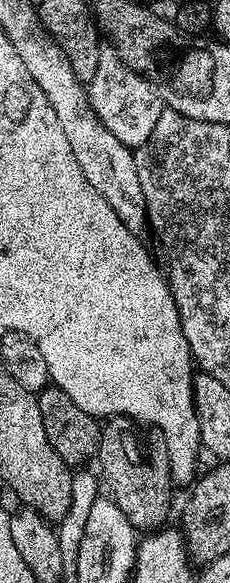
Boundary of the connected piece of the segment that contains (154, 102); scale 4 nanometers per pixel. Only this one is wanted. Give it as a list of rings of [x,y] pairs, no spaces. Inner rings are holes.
[[[110,45],[98,52],[96,73],[86,87],[86,98],[90,100],[90,108],[98,114],[98,120],[131,149],[142,147],[144,141],[152,137],[152,129],[156,129],[156,121],[164,110],[162,97],[153,82],[123,63],[121,54]]]

